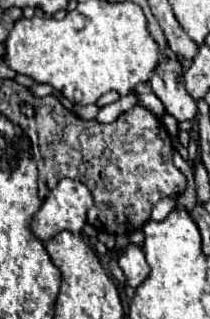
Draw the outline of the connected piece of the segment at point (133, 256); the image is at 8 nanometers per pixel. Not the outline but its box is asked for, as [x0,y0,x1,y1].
[119,244,149,288]

